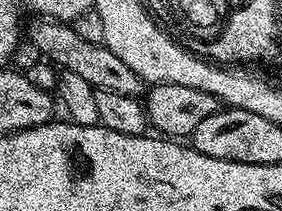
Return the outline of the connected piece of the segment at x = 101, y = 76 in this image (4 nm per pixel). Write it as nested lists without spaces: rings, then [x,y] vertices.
[[[36,16],[31,21],[32,23],[29,26],[27,23],[26,26],[27,41],[53,66],[82,76],[82,79],[86,80],[95,91],[109,90],[118,92],[118,96],[130,96],[131,98],[140,98],[145,93],[144,79],[140,78],[138,72],[134,72],[134,68],[130,68],[121,58],[114,56],[114,52],[110,52],[108,46],[90,44],[88,41],[82,40],[82,36],[78,36],[78,32],[74,32],[71,24],[57,22],[55,18]]]

